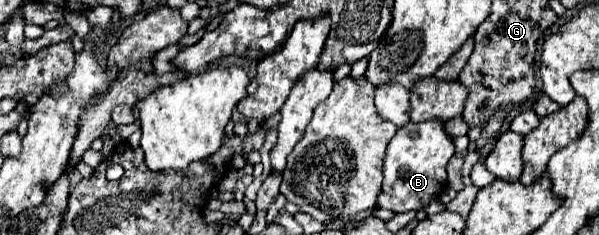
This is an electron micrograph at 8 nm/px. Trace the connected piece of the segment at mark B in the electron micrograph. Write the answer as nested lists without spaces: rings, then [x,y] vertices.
[[[429,120],[425,124],[413,124],[399,128],[391,138],[385,164],[383,164],[383,192],[377,198],[379,208],[387,208],[391,212],[407,212],[407,210],[423,210],[429,202],[439,196],[447,186],[447,162],[455,154],[453,140],[447,136],[445,128],[437,120]]]

